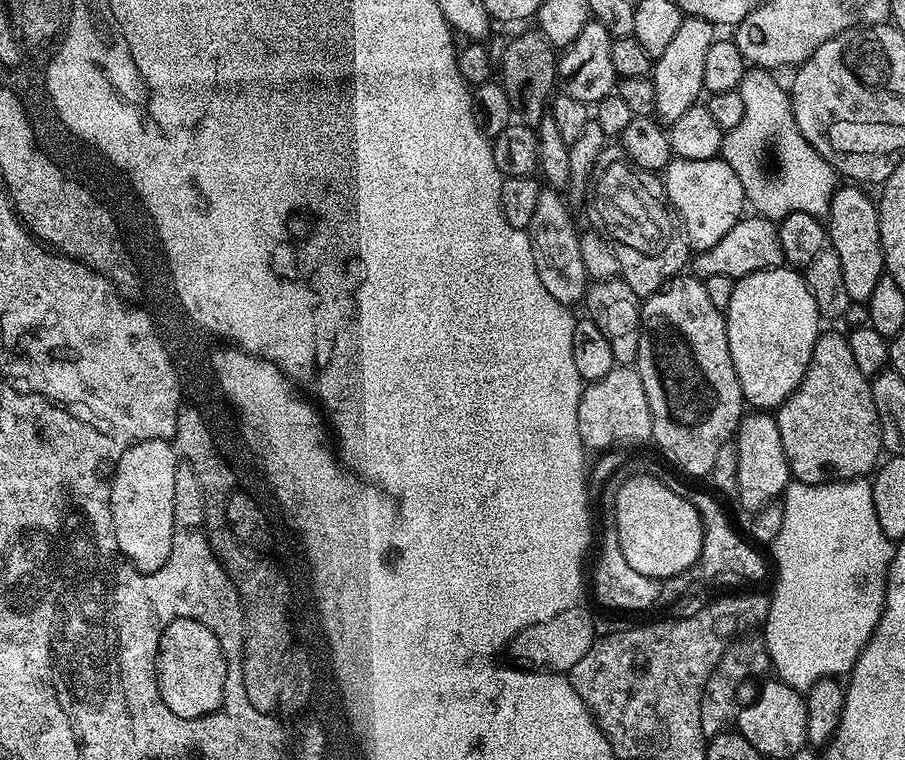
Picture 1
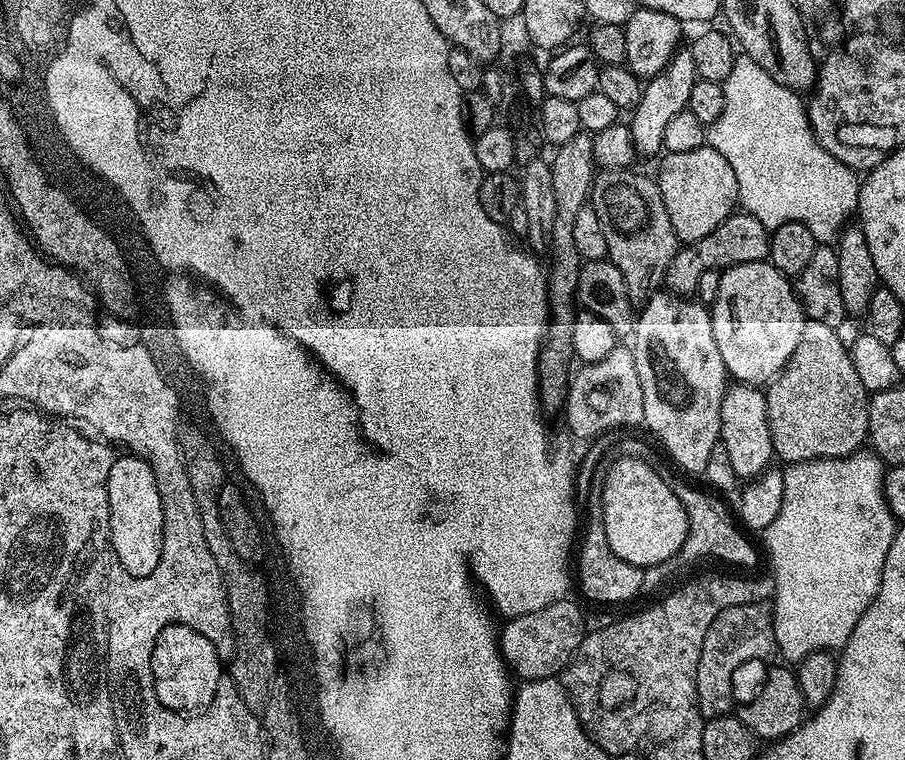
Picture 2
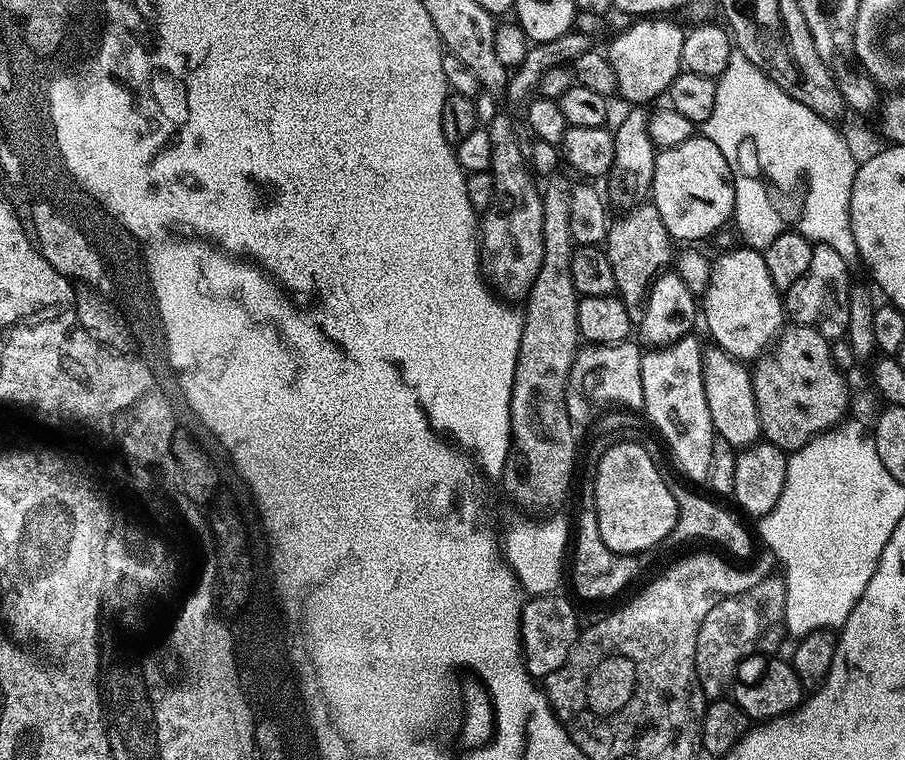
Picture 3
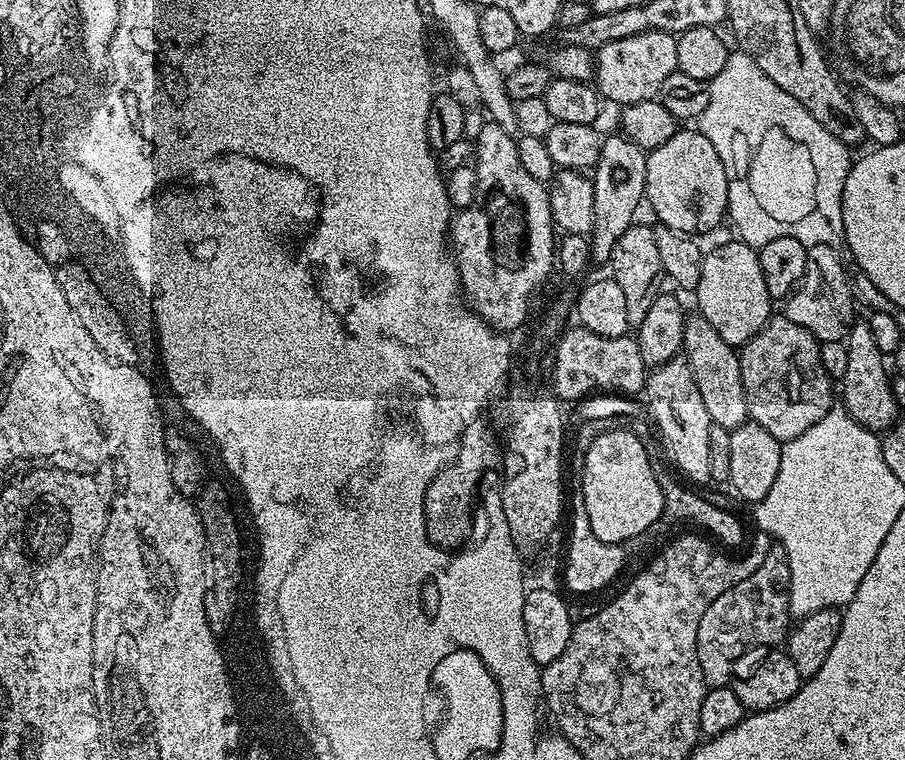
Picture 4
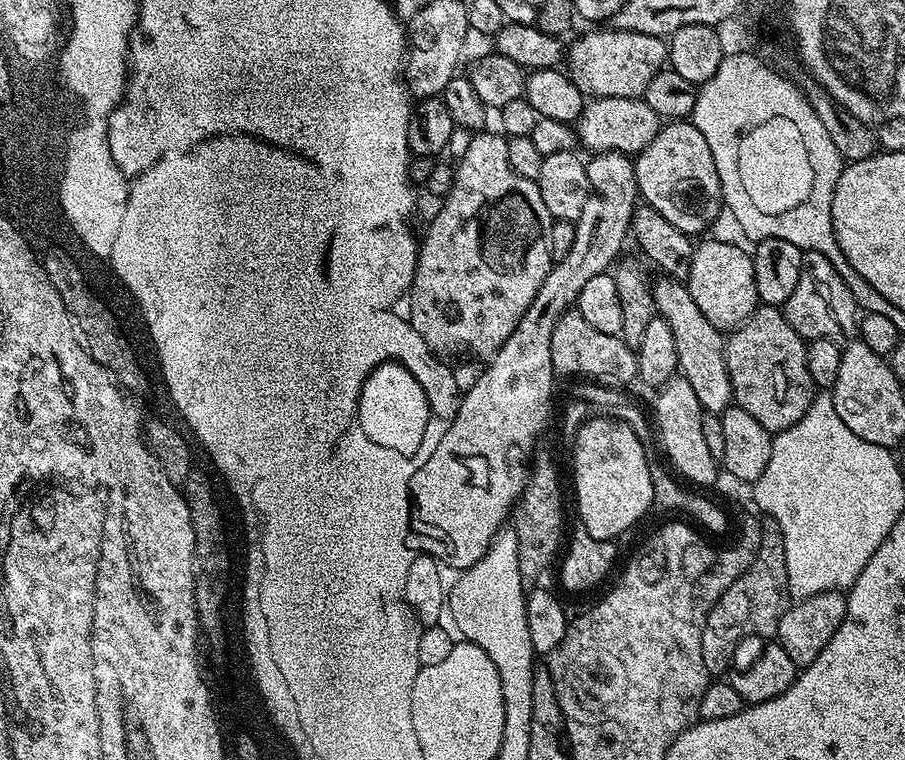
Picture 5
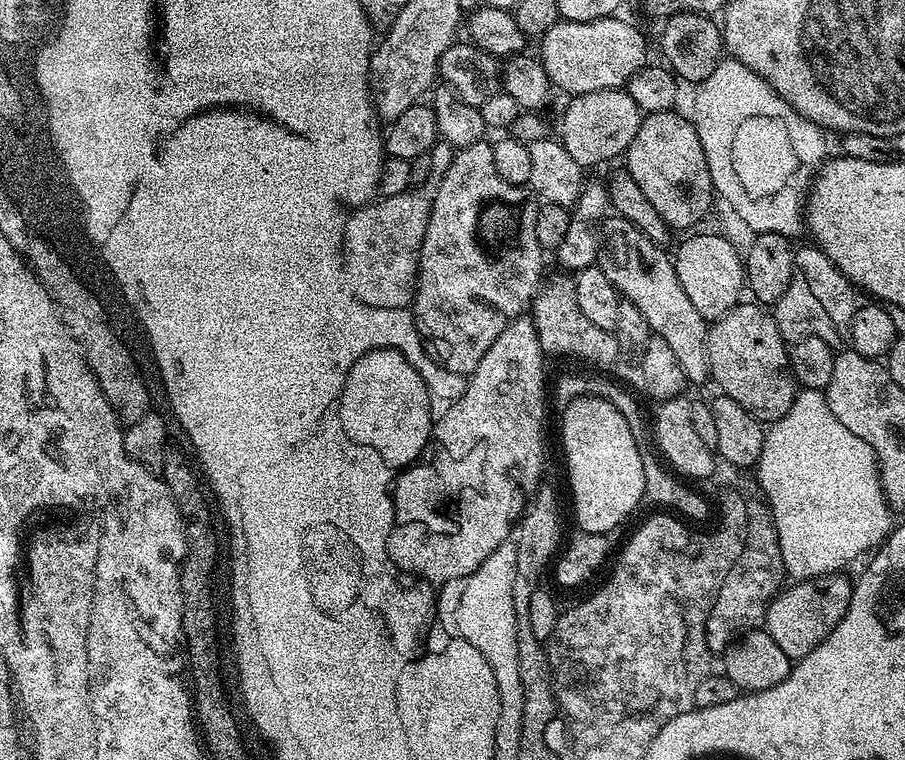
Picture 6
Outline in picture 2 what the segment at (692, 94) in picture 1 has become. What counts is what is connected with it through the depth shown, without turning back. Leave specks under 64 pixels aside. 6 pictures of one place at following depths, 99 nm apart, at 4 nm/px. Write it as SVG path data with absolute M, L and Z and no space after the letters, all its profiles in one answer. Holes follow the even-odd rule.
M681 47L670 58L658 75L651 77L643 85L638 106L631 109L630 127L632 129L632 141L637 153L641 157L652 156L664 147L666 138L666 126L674 119L674 114L685 111L689 107L691 90L694 88L698 77L694 66L694 54L691 47Z

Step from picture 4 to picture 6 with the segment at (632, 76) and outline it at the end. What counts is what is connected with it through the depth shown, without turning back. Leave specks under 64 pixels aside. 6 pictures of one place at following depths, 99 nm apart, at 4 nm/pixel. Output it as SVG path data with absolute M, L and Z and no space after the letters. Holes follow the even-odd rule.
M607 16L601 20L591 20L590 22L559 19L556 24L546 30L543 36L539 37L538 59L544 65L553 89L560 91L561 88L562 91L568 92L569 97L573 97L598 90L623 89L632 80L631 76L648 60L648 44L638 29L631 28L626 21L620 19L616 16Z

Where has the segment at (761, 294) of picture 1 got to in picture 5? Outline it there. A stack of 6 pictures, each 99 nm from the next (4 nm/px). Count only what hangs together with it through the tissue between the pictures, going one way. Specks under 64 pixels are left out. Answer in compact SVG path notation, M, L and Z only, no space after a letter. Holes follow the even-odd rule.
M708 238L705 244L697 243L692 249L690 274L686 281L688 293L694 298L698 310L702 310L712 325L721 330L731 330L743 324L758 307L752 257L739 246L734 242L725 247L718 239Z

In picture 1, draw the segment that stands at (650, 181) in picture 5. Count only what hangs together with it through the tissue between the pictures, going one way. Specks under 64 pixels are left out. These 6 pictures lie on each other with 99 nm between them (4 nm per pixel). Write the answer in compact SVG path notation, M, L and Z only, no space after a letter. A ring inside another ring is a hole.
M673 158L662 173L664 189L684 226L688 243L696 252L710 250L745 215L746 197L738 174L722 158L681 160Z

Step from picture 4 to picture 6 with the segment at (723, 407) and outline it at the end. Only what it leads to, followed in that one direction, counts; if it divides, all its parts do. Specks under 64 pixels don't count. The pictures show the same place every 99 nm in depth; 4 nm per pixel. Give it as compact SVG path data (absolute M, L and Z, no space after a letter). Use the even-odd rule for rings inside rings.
M612 218L607 221L606 231L602 236L602 259L598 267L604 271L606 278L610 278L623 299L634 302L634 306L642 310L642 318L646 318L653 333L662 337L670 350L674 350L686 380L700 384L710 376L707 356L710 324L690 302L689 295L678 280L673 257L664 252L667 251L661 245L650 242L650 238L646 238L646 234L642 234L642 230L638 230L630 222Z

